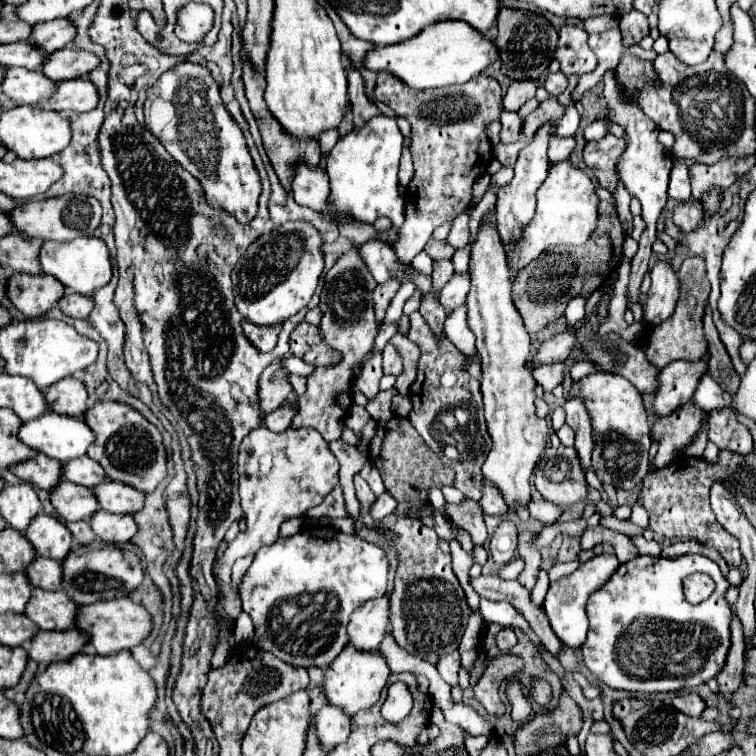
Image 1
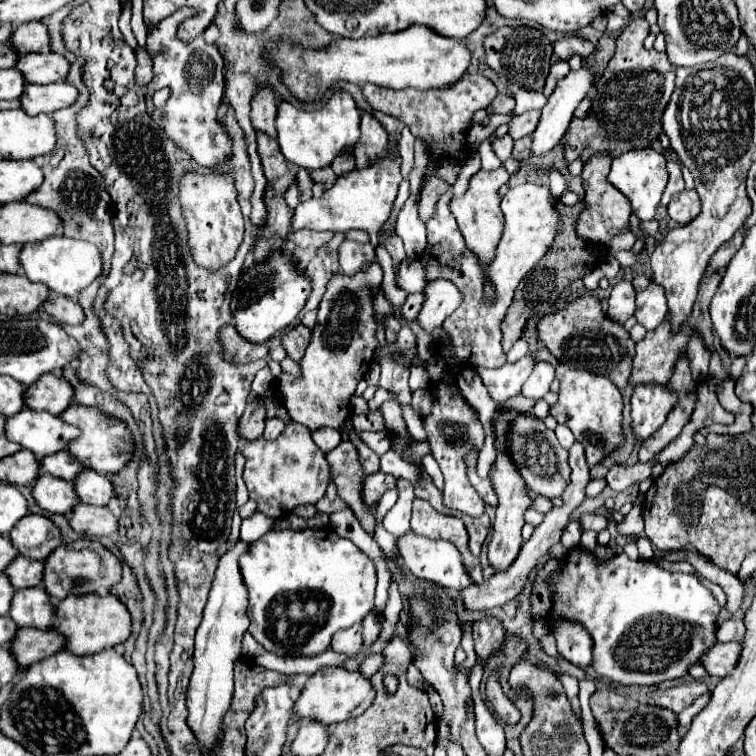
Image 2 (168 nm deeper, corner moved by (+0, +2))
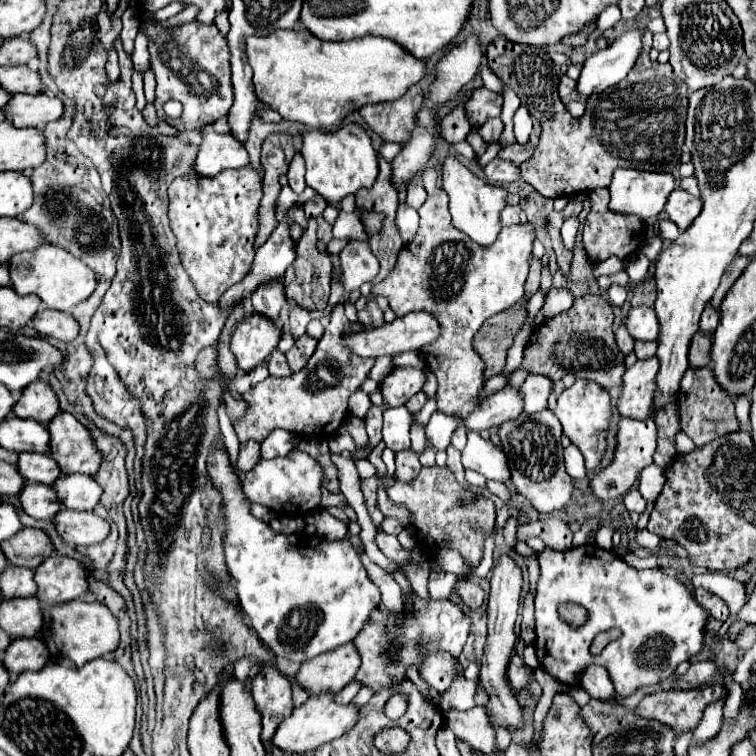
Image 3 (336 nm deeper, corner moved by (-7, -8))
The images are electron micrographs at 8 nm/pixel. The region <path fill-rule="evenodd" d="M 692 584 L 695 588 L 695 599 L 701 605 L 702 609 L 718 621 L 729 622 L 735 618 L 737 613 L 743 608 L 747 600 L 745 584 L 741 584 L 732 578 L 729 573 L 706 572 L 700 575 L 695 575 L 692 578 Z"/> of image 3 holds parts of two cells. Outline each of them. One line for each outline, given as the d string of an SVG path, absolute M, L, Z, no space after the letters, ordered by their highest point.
M706 572L695 575L692 584L694 588L704 587L723 599L728 605L731 618L735 618L747 600L746 585L733 579L729 573Z
M704 587L695 588L694 594L695 599L698 601L699 605L701 605L702 609L705 609L713 619L718 619L718 621L722 622L731 621L732 618L728 605L726 605L725 601L718 597L718 595L711 593L711 591L704 589Z

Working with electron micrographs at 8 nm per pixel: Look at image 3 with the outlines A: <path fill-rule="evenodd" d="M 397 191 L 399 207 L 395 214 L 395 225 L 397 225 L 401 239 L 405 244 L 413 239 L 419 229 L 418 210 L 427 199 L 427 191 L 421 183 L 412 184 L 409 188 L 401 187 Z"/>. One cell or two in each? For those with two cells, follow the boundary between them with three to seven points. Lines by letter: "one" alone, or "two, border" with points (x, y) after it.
A: two, border (407, 188), (405, 190), (404, 202), (417, 210)

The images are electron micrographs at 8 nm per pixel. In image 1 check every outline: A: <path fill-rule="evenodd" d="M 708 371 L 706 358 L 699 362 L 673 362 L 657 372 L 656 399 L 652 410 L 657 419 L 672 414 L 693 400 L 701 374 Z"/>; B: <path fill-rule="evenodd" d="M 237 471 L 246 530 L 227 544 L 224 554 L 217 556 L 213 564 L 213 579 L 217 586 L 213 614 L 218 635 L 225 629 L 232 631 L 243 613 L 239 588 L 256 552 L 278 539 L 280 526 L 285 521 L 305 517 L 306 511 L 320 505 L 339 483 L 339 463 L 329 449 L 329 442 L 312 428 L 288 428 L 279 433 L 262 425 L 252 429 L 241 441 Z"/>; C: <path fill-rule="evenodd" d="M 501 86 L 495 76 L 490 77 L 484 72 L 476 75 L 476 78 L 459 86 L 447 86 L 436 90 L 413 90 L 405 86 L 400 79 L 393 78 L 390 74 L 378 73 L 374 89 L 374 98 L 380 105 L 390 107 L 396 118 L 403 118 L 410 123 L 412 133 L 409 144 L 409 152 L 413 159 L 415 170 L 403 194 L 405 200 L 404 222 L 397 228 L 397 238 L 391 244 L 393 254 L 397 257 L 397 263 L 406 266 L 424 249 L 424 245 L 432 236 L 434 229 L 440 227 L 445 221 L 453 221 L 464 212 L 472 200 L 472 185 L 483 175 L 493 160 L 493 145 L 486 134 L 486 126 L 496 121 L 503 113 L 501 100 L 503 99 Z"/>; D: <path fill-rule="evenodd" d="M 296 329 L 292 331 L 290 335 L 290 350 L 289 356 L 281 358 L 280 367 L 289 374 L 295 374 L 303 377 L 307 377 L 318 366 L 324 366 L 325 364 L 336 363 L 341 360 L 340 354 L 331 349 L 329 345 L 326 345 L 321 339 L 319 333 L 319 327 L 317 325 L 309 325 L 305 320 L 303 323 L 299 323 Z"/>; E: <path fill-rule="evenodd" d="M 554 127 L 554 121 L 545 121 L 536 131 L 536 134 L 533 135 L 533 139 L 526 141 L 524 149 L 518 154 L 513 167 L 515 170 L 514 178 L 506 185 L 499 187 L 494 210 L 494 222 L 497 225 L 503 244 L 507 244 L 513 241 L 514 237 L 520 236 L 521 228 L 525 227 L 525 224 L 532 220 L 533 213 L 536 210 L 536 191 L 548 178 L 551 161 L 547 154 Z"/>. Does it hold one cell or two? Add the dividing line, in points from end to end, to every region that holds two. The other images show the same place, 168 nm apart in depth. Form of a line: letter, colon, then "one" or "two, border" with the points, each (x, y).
A: one
B: one
C: one
D: two, border (289, 354), (294, 354), (305, 363), (312, 364), (315, 367)
E: one

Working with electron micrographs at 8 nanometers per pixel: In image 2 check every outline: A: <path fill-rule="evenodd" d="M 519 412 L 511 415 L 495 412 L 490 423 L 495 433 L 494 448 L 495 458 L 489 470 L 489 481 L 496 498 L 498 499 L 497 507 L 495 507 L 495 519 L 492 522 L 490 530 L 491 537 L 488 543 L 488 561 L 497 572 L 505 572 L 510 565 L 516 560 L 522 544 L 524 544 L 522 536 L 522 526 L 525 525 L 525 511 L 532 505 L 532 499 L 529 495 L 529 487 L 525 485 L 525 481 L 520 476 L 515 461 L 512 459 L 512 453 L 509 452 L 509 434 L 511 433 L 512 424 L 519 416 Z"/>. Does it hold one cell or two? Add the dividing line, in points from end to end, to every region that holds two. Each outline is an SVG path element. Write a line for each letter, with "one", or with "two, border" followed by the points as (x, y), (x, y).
A: one

